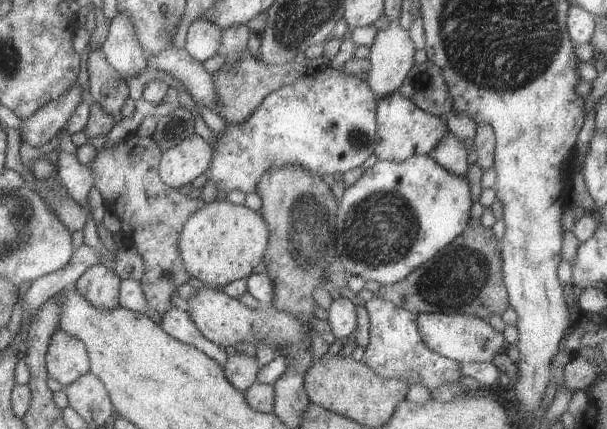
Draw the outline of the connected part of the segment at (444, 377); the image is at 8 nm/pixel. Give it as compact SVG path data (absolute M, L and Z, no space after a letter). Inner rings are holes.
M376 296L366 301L364 308L370 315L371 323L370 344L365 348L365 364L378 376L404 380L409 387L412 384L422 384L428 390L434 390L462 377L460 363L439 356L425 346L417 326L418 315Z

